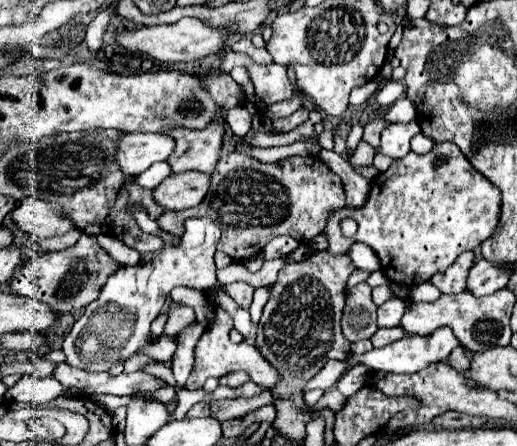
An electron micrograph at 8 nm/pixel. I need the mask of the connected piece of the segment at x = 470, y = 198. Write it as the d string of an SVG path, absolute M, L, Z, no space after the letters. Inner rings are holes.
M451 142L435 144L431 152L427 152L427 154L409 152L405 158L397 160L387 172L381 172L371 182L369 200L363 208L359 208L359 210L343 208L339 212L333 212L325 226L325 232L329 234L329 250L327 252L345 254L353 242L365 242L379 256L387 278L395 284L411 288L411 286L429 282L433 274L447 270L461 252L475 250L483 240L487 240L487 236L491 236L491 232L495 232L495 226L499 220L499 204L501 204L501 192L495 190L495 186L487 178L483 178L479 172L475 172L475 168L467 160L467 156L459 150L459 146L455 146ZM437 156L447 156L447 162L441 164L439 168L433 166L433 160ZM345 218L355 220L359 226L357 234L353 238L343 236L343 232L341 232L341 222Z

